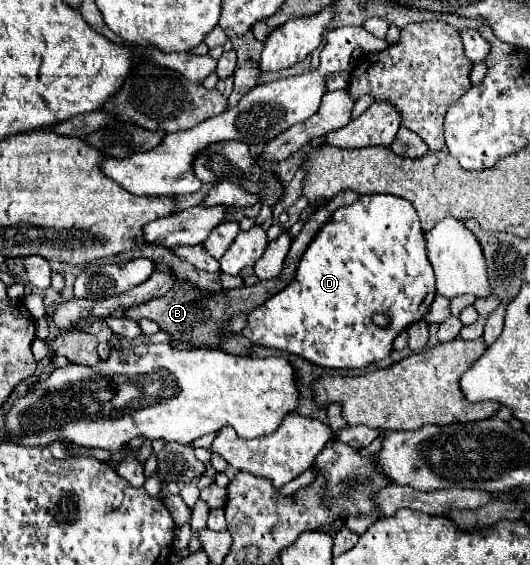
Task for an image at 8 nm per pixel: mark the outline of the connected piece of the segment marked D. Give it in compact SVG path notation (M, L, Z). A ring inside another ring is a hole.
M361 195L357 203L339 207L317 231L299 261L295 279L247 315L247 327L243 327L241 335L253 345L295 353L321 367L357 369L385 359L391 353L393 339L407 325L425 317L435 295L435 275L427 259L425 233L419 225L415 207L407 199L395 195ZM375 313L387 315L389 325L377 327L371 321Z

